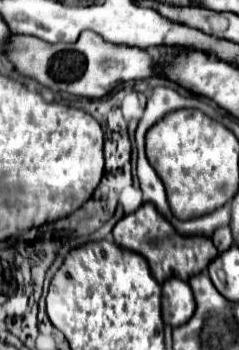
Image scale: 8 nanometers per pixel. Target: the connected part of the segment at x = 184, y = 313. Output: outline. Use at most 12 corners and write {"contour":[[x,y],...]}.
{"contour":[[181,278],[163,284],[163,320],[185,324],[195,312],[191,288]]}

